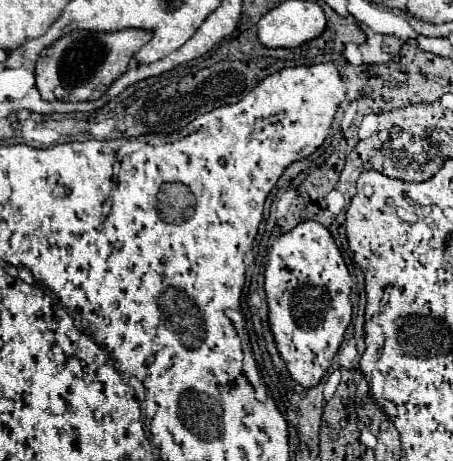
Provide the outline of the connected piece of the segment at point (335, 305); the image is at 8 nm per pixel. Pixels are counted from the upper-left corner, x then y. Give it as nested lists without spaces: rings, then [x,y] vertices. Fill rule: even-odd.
[[[315,220],[299,222],[293,230],[285,232],[273,242],[267,268],[265,268],[265,294],[267,294],[267,304],[269,304],[269,324],[277,342],[279,356],[283,358],[291,378],[297,380],[305,388],[311,388],[317,382],[321,382],[327,368],[331,366],[335,352],[339,350],[339,344],[343,342],[345,330],[352,319],[349,292],[351,292],[349,270],[343,262],[343,256],[331,232],[323,224]]]

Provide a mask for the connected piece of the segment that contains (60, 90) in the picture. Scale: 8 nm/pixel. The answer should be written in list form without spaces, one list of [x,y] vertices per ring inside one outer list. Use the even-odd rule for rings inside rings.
[[[75,30],[73,36],[61,36],[55,44],[47,46],[35,66],[37,90],[43,100],[81,102],[101,98],[109,86],[127,70],[133,54],[151,40],[147,30],[119,30],[119,32],[89,32]]]

